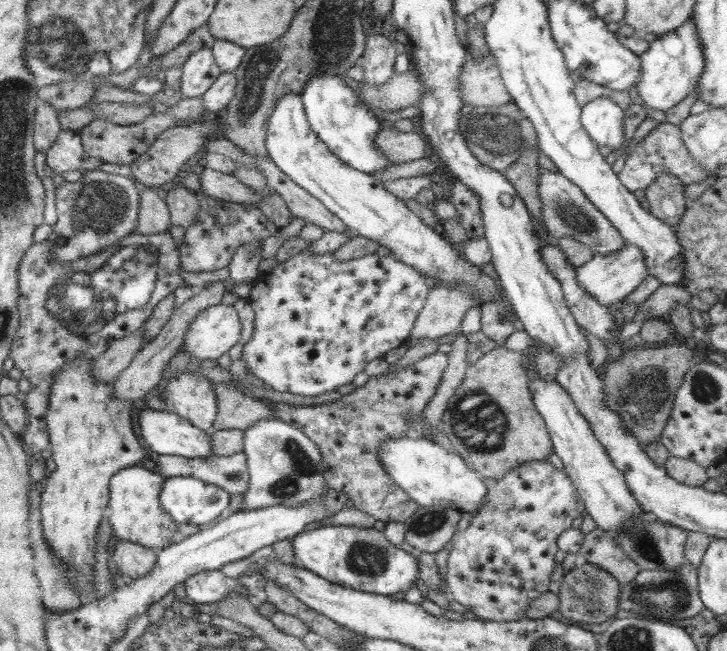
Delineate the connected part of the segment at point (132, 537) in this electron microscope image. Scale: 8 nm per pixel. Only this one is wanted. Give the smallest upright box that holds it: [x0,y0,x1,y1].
[108,463,180,551]

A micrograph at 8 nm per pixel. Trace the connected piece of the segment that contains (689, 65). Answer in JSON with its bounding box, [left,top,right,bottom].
[636,17,705,113]

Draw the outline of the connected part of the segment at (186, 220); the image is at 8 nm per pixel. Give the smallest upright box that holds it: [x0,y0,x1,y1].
[163,183,200,232]

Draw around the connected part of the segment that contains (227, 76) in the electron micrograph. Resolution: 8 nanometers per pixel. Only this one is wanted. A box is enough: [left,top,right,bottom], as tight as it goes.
[201,72,237,116]

